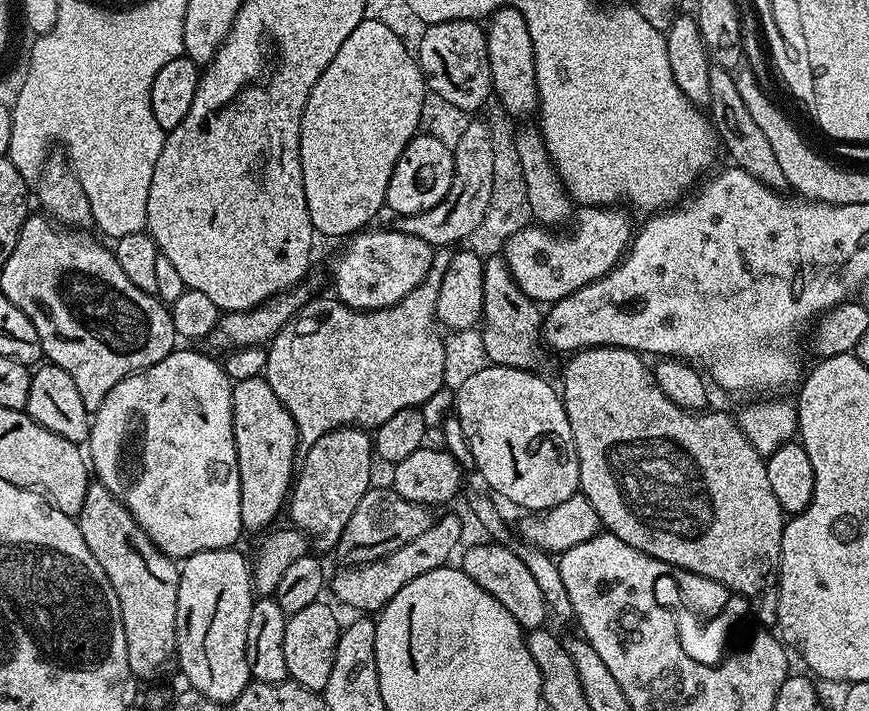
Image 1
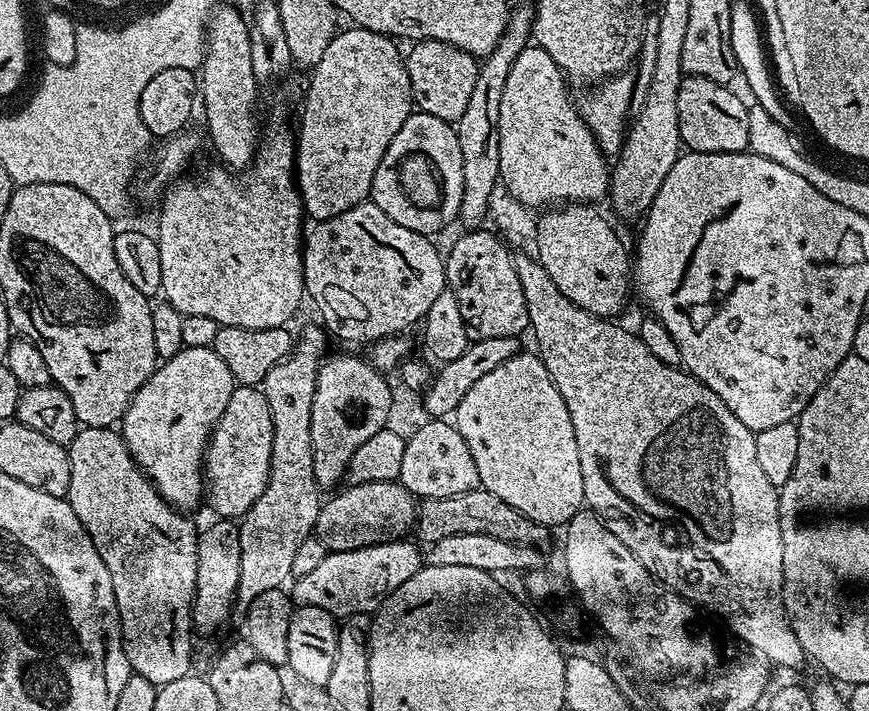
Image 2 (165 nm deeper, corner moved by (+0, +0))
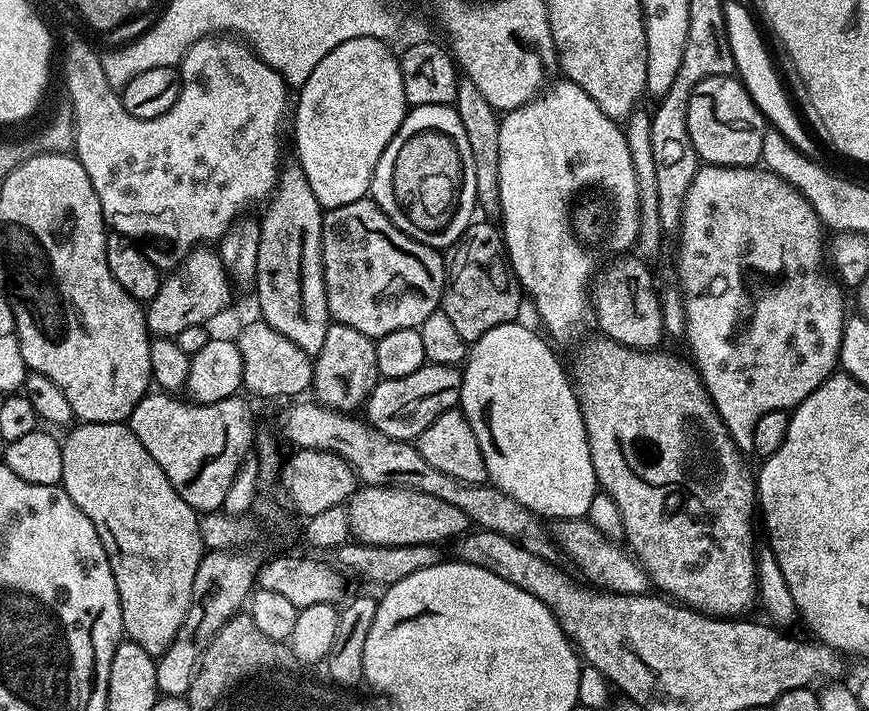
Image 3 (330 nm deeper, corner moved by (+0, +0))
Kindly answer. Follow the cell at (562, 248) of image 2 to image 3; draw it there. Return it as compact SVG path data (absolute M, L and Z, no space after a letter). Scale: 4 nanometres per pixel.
M624 254L613 257L606 268L595 275L590 286L590 306L594 308L599 333L631 348L655 349L665 329L662 300L654 288L651 267L638 256Z

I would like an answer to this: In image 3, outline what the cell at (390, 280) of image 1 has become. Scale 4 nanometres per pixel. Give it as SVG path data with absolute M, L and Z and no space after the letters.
M371 198L327 209L322 222L322 266L329 317L373 338L390 330L419 328L442 304L446 260L440 256L437 249L398 230Z

